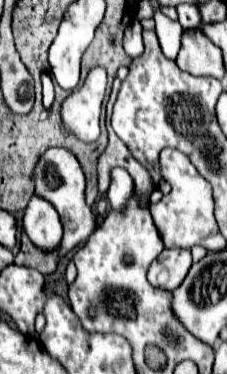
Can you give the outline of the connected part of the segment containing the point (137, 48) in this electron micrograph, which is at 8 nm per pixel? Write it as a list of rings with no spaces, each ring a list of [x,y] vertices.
[[[136,18],[124,31],[123,47],[131,58],[140,56],[144,51],[142,31],[140,21]]]

